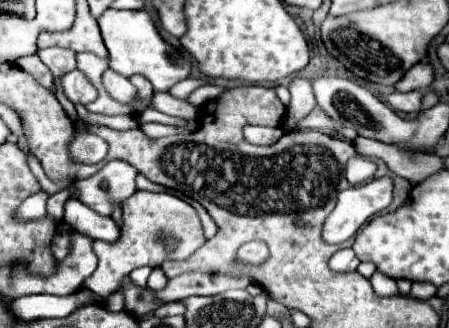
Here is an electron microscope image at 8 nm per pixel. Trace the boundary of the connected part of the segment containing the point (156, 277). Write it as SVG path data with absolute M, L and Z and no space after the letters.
M156 267L152 273L150 273L150 277L148 277L148 287L150 289L154 289L154 291L160 291L160 289L164 289L166 287L166 283L168 283L168 279L166 279L166 275Z

